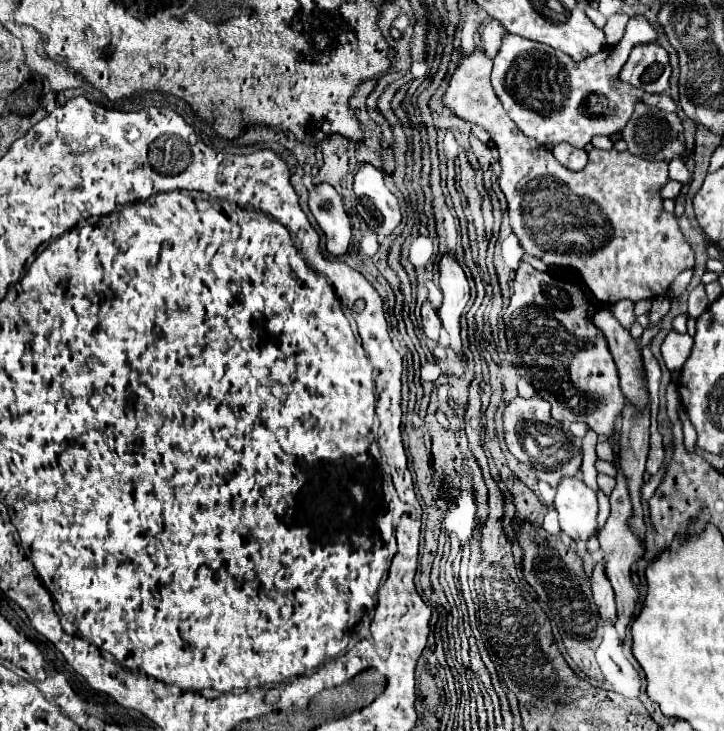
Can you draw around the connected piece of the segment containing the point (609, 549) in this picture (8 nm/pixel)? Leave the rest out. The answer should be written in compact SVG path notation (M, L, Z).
M618 483L610 495L610 503L612 503L612 511L610 511L610 517L606 521L606 525L598 531L598 541L600 541L600 551L604 555L604 561L606 561L606 575L614 587L614 593L616 593L616 607L618 607L618 619L616 619L616 629L618 629L618 635L620 635L620 641L624 641L626 637L626 627L630 625L632 617L634 617L634 611L636 611L636 605L640 601L640 593L638 589L632 585L632 579L630 579L630 567L634 565L634 561L638 561L642 555L644 555L644 547L640 545L640 541L628 533L628 517L632 515L632 505L630 505L630 499L628 499L628 487L626 483Z

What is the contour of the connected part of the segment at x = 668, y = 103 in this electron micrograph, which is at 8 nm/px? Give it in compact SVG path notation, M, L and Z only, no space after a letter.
M660 93L660 95L646 95L644 99L648 105L656 107L656 109L662 109L662 111L668 111L668 113L674 113L678 103L668 95L668 93Z

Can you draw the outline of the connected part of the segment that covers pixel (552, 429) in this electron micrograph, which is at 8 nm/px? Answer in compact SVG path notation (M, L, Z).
M542 397L512 399L504 411L504 437L510 453L518 461L532 467L538 473L540 481L558 487L558 483L564 477L574 477L578 473L582 465L582 449L576 449L572 445L572 433L562 425L558 425L552 419L552 415L548 421L548 413L550 413L550 405Z

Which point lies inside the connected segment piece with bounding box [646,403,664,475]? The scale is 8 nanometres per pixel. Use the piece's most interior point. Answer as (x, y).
(656, 456)

